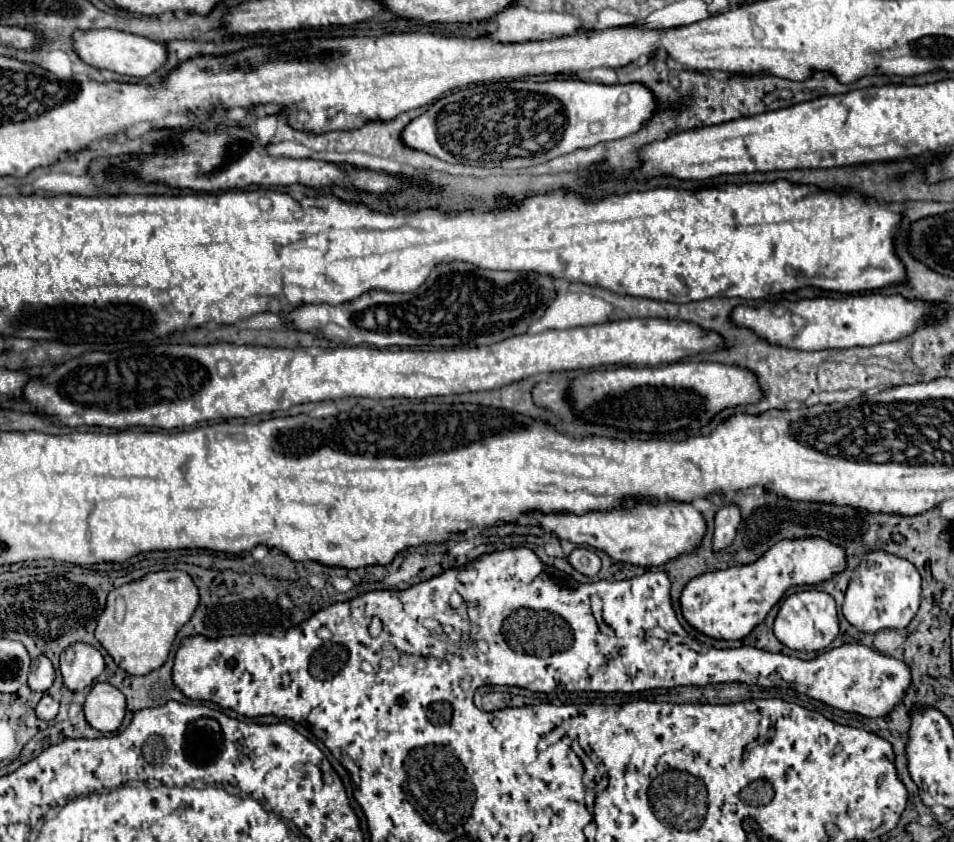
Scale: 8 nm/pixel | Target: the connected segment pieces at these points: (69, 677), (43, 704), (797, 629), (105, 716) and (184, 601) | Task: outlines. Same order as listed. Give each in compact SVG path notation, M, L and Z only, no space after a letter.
M71 644L61 654L61 674L69 690L77 692L93 684L93 680L103 672L103 656L91 644Z
M45 694L37 704L37 716L41 720L53 720L57 716L57 710L59 710L59 704L49 694Z
M805 590L787 596L775 618L775 636L781 644L785 644L791 650L805 650L805 652L825 650L835 640L837 634L839 624L837 624L835 600L821 590Z
M107 682L93 684L85 704L85 720L99 732L115 732L125 716L125 696Z
M183 570L149 572L139 580L127 582L107 596L95 638L109 652L119 668L129 674L149 674L165 664L175 634L189 622L199 604L199 592L193 578Z

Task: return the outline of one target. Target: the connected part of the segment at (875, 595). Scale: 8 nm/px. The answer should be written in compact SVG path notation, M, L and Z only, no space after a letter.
M873 552L869 554L861 566L859 566L859 580L851 580L845 602L843 602L843 616L853 624L857 630L875 634L879 630L889 628L907 628L913 616L919 610L919 598L921 598L921 576L917 568L897 556L885 554L885 552Z

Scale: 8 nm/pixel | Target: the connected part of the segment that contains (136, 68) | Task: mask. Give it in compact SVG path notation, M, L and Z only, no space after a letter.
M87 30L87 32L75 32L73 34L73 46L77 50L77 54L81 56L83 62L95 66L95 68L105 68L123 76L133 76L133 78L147 78L149 74L157 72L159 68L163 68L169 50L165 44L149 40L145 36L135 36L135 34L127 34L121 30Z

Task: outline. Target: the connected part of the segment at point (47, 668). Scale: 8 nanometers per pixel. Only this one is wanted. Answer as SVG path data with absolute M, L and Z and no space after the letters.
M39 656L33 660L33 668L29 672L29 688L35 692L45 692L51 688L55 680L55 668L47 656Z

